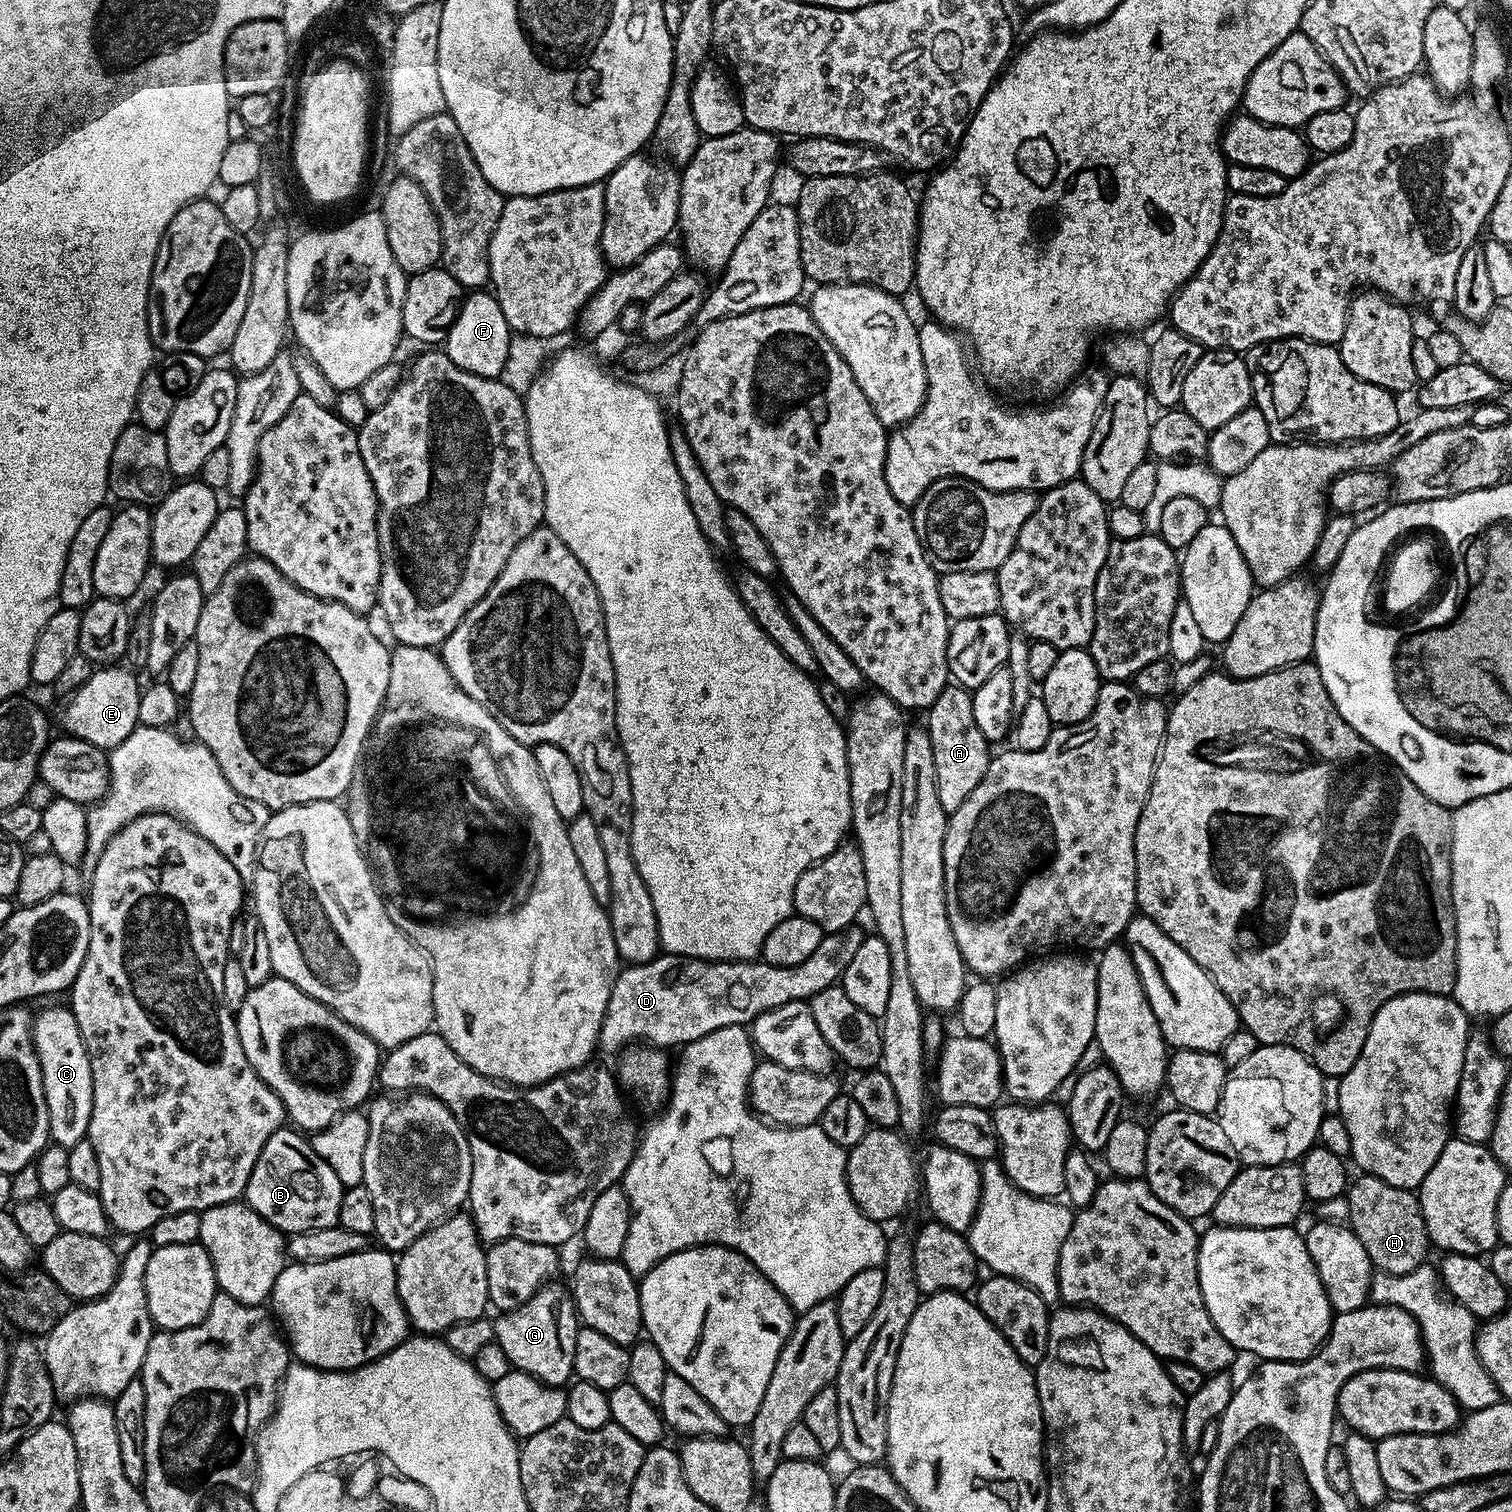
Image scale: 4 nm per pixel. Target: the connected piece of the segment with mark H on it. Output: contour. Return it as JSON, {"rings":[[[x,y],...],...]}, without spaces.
{"rings":[[[1360,1174],[1357,1177],[1357,1180],[1355,1177],[1349,1183],[1346,1193],[1348,1201],[1347,1223],[1350,1225],[1352,1232],[1358,1234],[1358,1242],[1362,1242],[1362,1246],[1366,1246],[1366,1254],[1370,1254],[1373,1265],[1381,1273],[1390,1276],[1401,1276],[1407,1272],[1412,1272],[1415,1268],[1419,1268],[1421,1264],[1429,1259],[1428,1248],[1430,1249],[1428,1231],[1424,1225],[1422,1210],[1420,1209],[1419,1195],[1407,1188],[1390,1186],[1377,1176]]]}

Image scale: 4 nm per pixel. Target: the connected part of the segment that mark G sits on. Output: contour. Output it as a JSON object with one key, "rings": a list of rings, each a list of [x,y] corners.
{"rings":[[[556,1283],[545,1284],[522,1306],[497,1315],[492,1320],[492,1335],[515,1371],[530,1374],[544,1384],[564,1386],[574,1376],[574,1342],[582,1325],[571,1291]]]}

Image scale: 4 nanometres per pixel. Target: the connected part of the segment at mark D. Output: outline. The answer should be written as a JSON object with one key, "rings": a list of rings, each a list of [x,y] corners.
{"rings":[[[860,926],[843,928],[837,932],[830,932],[824,935],[822,942],[818,942],[818,946],[814,949],[814,954],[810,954],[810,958],[806,958],[806,962],[798,962],[798,966],[770,966],[755,960],[699,960],[696,956],[670,956],[667,954],[658,954],[650,962],[645,964],[629,964],[621,967],[619,974],[614,982],[614,990],[610,990],[610,1002],[606,1002],[606,1014],[602,1018],[602,1030],[600,1031],[600,1039],[598,1041],[599,1051],[613,1052],[619,1054],[629,1047],[633,1042],[643,1042],[645,1045],[658,1048],[661,1050],[669,1050],[668,1048],[679,1049],[685,1044],[692,1044],[696,1040],[706,1038],[706,1034],[717,1032],[723,1028],[739,1028],[741,1026],[751,1025],[753,1020],[760,1017],[766,1010],[774,1010],[786,1006],[792,1000],[807,1002],[811,1000],[814,994],[819,994],[821,990],[826,990],[830,986],[840,984],[846,966],[850,966],[851,960],[854,959],[854,953],[858,951],[858,946],[862,946],[866,932],[860,929]]]}

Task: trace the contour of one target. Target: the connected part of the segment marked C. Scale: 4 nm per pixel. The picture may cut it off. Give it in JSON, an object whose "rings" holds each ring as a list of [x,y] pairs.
{"rings":[[[71,1007],[44,1008],[35,1013],[32,1041],[42,1070],[43,1093],[46,1094],[49,1139],[66,1149],[87,1137],[93,1112],[93,1072],[78,1022]]]}

